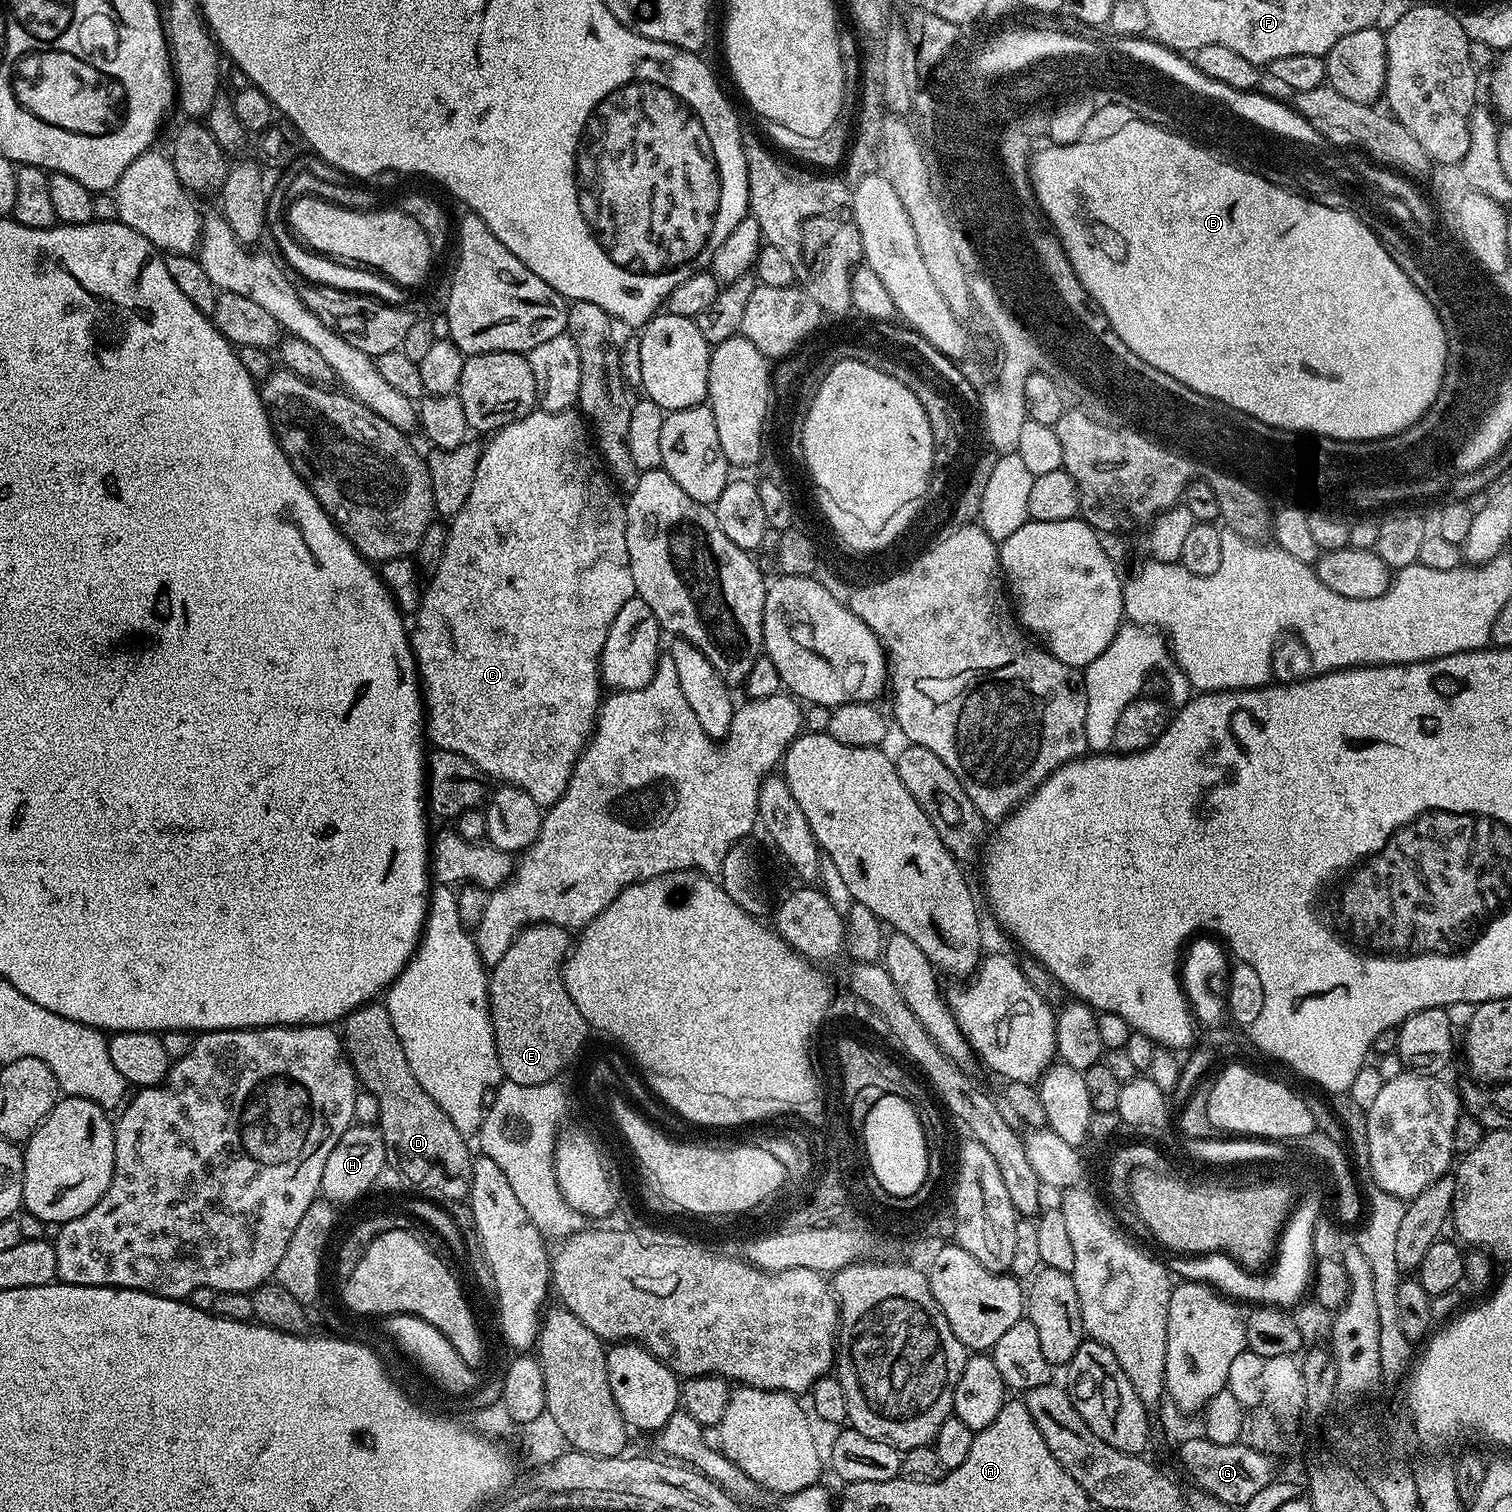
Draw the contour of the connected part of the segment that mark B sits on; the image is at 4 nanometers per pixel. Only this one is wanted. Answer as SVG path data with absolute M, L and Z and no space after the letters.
M1157 125L1134 126L1128 128L1119 137L1112 136L1112 141L1108 144L1099 144L1099 146L1091 138L1084 138L1080 141L1082 141L1081 144L1056 144L1053 148L1044 149L1041 147L1032 156L1030 175L1033 193L1044 220L1056 233L1061 246L1064 247L1064 253L1068 256L1074 274L1082 282L1082 286L1088 291L1090 298L1106 314L1110 324L1115 327L1118 338L1122 338L1126 342L1126 346L1132 348L1134 354L1138 354L1142 358L1142 362L1150 362L1156 370L1171 374L1178 382L1182 382L1186 386L1189 384L1198 386L1200 392L1224 392L1224 400L1240 400L1240 412L1253 421L1261 420L1262 423L1269 424L1272 428L1285 428L1288 432L1310 432L1306 434L1311 434L1316 438L1328 437L1334 440L1386 439L1388 436L1394 436L1405 431L1423 418L1424 413L1435 402L1443 384L1444 368L1448 362L1447 330L1444 329L1439 314L1435 312L1434 306L1427 300L1426 295L1422 294L1418 286L1406 276L1403 270L1399 268L1398 263L1392 260L1390 254L1384 248L1383 242L1363 223L1359 215L1340 206L1339 208L1331 208L1328 204L1319 204L1319 199L1309 198L1307 195L1297 194L1295 191L1272 184L1266 178L1259 176L1258 173L1248 172L1219 155L1213 154L1207 147L1197 146L1193 141L1186 144L1177 142L1165 127L1157 127Z

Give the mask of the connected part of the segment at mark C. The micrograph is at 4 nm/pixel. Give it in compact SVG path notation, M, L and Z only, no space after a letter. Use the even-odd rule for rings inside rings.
M533 410L530 414L526 414L526 418L518 418L518 422L510 422L505 428L499 428L498 431L491 433L489 440L492 441L488 445L485 443L480 453L480 461L474 474L474 482L470 486L470 494L466 498L466 502L458 510L458 514L451 517L448 524L446 554L442 557L442 562L438 562L438 570L431 573L429 580L432 581L427 581L424 597L420 599L420 608L414 614L416 629L413 627L410 632L412 652L416 656L416 671L420 673L420 683L422 685L422 699L426 713L427 743L433 749L441 748L442 750L450 750L454 754L462 754L471 764L478 766L485 777L492 779L493 776L496 782L500 784L513 784L518 790L526 790L526 794L530 794L530 798L534 798L534 802L538 802L541 809L547 810L551 808L554 802L558 802L558 798L562 798L562 794L572 777L572 767L576 764L577 758L583 753L584 745L588 743L594 731L596 714L599 712L602 703L602 691L600 692L600 688L602 689L600 678L602 646L606 642L606 634L610 630L610 622L614 622L614 614L618 614L618 610L622 610L622 606L626 606L626 602L634 595L636 590L634 578L630 574L630 558L626 550L626 522L624 521L626 504L618 495L608 472L603 467L598 466L598 453L593 441L590 439L589 425L579 411L541 412Z

